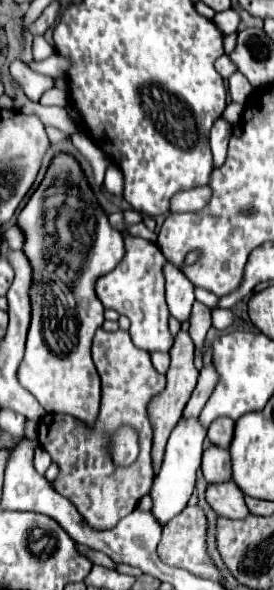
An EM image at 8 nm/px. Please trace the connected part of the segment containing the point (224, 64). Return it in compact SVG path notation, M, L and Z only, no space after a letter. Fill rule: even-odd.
M223 54L217 62L215 62L215 68L217 68L217 72L227 80L233 72L237 72L235 70L235 64L231 64L231 60L229 60L229 56L227 54Z

